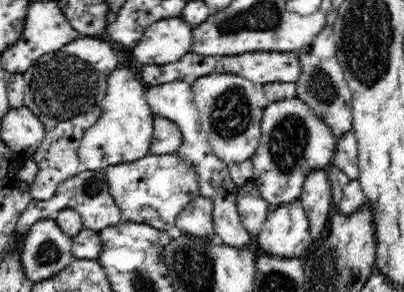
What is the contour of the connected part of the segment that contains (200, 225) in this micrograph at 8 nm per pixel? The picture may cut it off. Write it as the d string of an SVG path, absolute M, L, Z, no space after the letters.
M205 197L195 198L176 218L176 226L182 234L222 242L213 232L213 204Z

